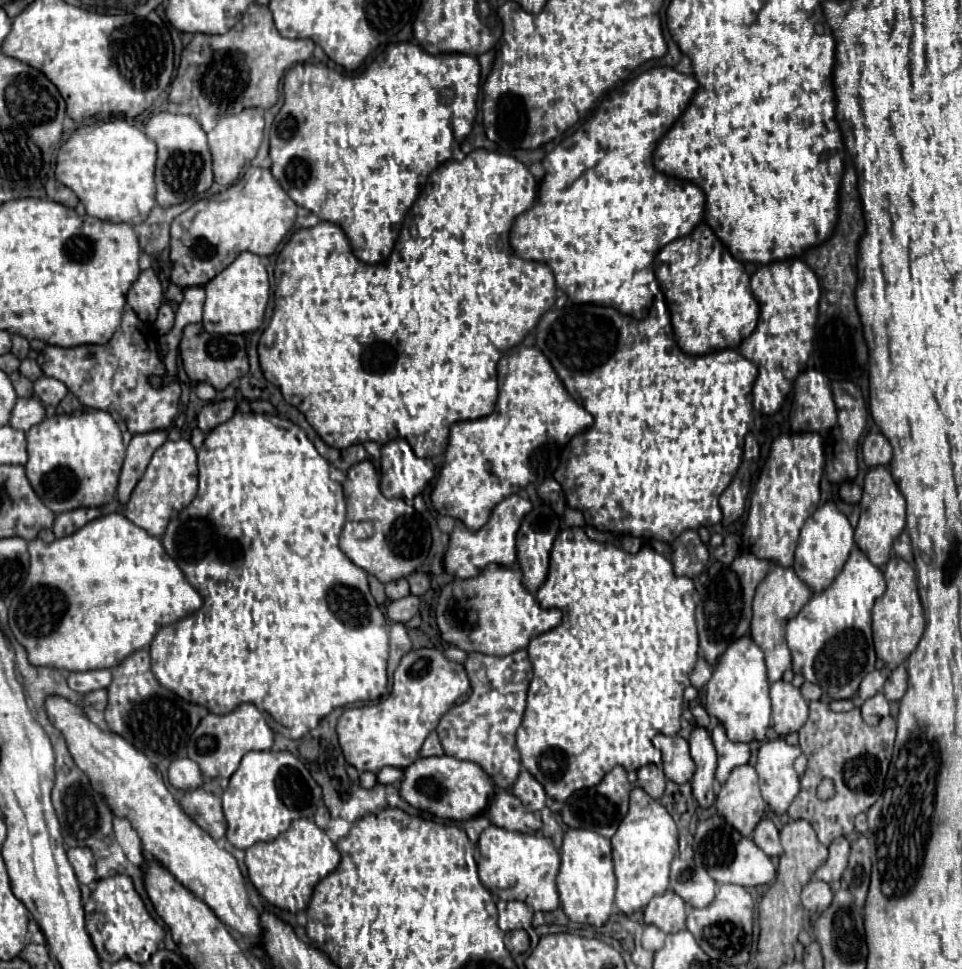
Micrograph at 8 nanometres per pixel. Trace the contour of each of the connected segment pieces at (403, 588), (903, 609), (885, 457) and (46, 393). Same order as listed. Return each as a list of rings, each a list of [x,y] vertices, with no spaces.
[[[405,578],[401,580],[395,580],[395,582],[389,582],[385,584],[385,594],[389,600],[399,600],[399,598],[405,598],[409,594],[409,584]]]
[[[893,556],[883,568],[883,576],[887,580],[887,590],[881,598],[875,600],[873,606],[873,644],[875,644],[877,658],[885,662],[887,670],[893,670],[895,666],[903,664],[907,656],[917,648],[923,636],[925,620],[923,620],[923,608],[917,594],[915,568],[903,558]]]
[[[869,432],[863,438],[861,452],[867,466],[889,466],[891,462],[891,444],[881,432]]]
[[[41,376],[39,380],[35,380],[33,390],[35,390],[35,396],[43,404],[51,404],[51,406],[57,406],[63,400],[63,396],[67,394],[67,386],[61,380],[47,378],[47,376]]]

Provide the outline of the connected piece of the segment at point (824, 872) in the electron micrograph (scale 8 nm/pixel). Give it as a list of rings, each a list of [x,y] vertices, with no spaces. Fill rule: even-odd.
[[[845,838],[833,840],[833,844],[829,846],[829,860],[821,868],[817,868],[815,878],[823,882],[841,880],[841,874],[847,866],[847,858],[849,858],[849,842]]]

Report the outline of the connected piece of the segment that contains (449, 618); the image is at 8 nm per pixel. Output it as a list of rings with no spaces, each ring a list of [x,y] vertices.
[[[489,564],[479,576],[453,580],[441,588],[435,618],[441,638],[465,652],[481,652],[507,656],[519,648],[527,648],[529,640],[561,624],[557,608],[541,608],[535,596],[523,586],[519,566]]]

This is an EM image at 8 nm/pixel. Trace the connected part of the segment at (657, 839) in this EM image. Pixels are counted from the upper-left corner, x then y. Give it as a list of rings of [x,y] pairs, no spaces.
[[[635,786],[631,790],[629,812],[613,834],[611,846],[617,878],[615,904],[621,912],[633,914],[643,910],[653,896],[663,894],[669,888],[669,864],[677,852],[677,826],[669,812],[643,788]]]

